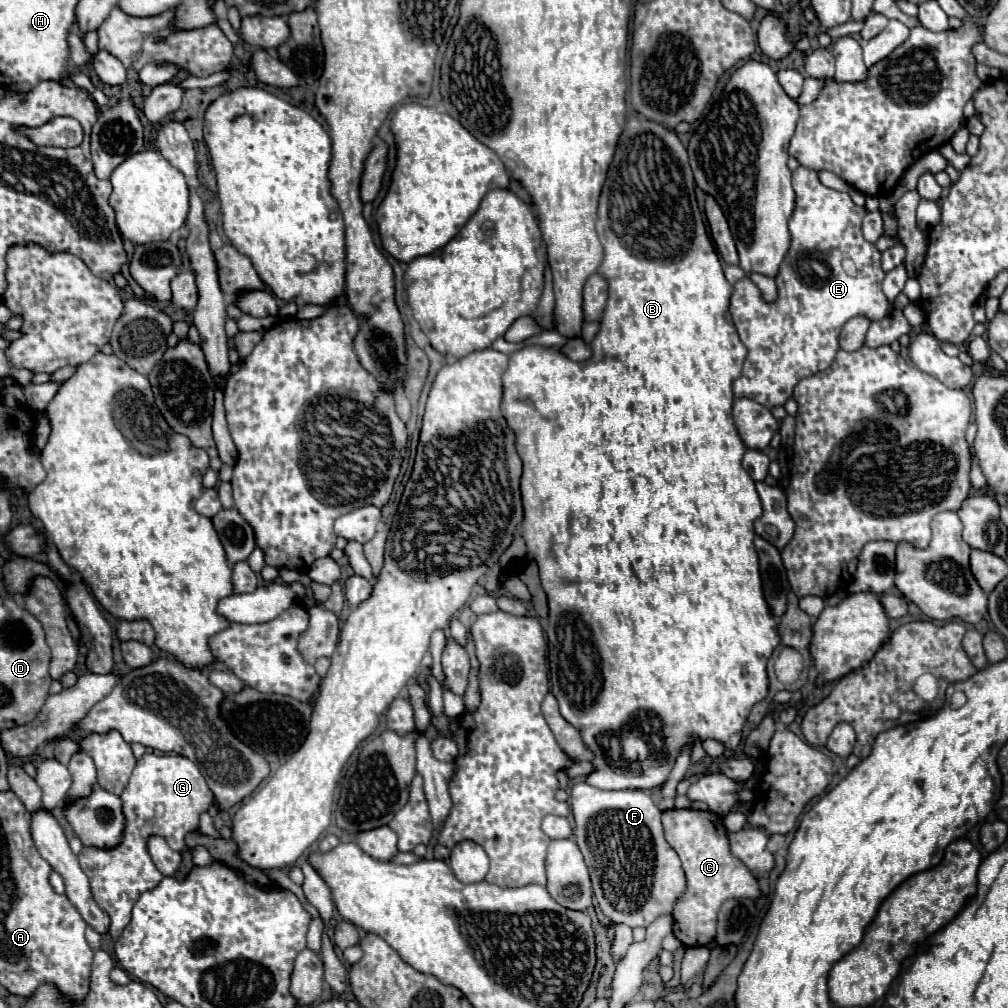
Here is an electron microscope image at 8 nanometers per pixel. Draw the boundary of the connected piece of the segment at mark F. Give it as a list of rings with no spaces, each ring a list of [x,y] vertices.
[[[586,782],[574,784],[570,792],[570,804],[576,820],[576,844],[586,860],[586,866],[590,870],[592,886],[594,886],[594,898],[598,900],[598,906],[602,914],[610,922],[620,922],[630,928],[636,926],[650,926],[658,916],[672,914],[676,898],[684,894],[686,876],[680,864],[678,854],[672,850],[672,846],[664,840],[662,822],[660,822],[660,810],[654,804],[654,800],[642,792],[642,790],[618,790],[618,792],[606,792],[600,788],[594,788]]]

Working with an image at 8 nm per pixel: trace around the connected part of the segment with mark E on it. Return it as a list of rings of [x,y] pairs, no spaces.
[[[798,166],[792,172],[792,186],[796,192],[796,206],[788,222],[792,244],[776,276],[778,300],[772,304],[764,302],[758,286],[748,276],[734,284],[734,292],[730,298],[730,314],[734,326],[740,334],[740,340],[748,348],[742,374],[734,380],[734,396],[752,398],[770,410],[786,404],[798,380],[826,370],[832,364],[836,356],[836,340],[844,322],[854,316],[866,316],[874,322],[882,320],[890,312],[890,302],[882,292],[884,270],[880,268],[880,252],[874,244],[864,240],[860,230],[866,208],[856,206],[848,194],[826,188],[818,180],[818,172],[804,166]]]

